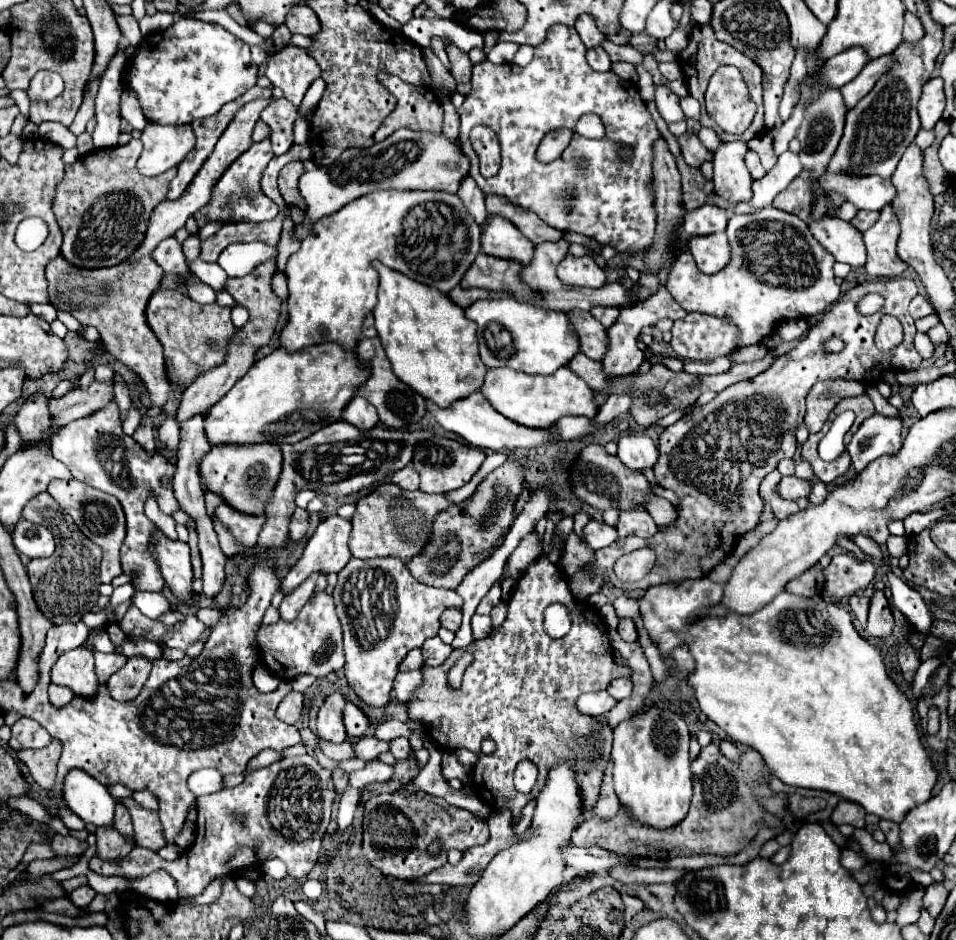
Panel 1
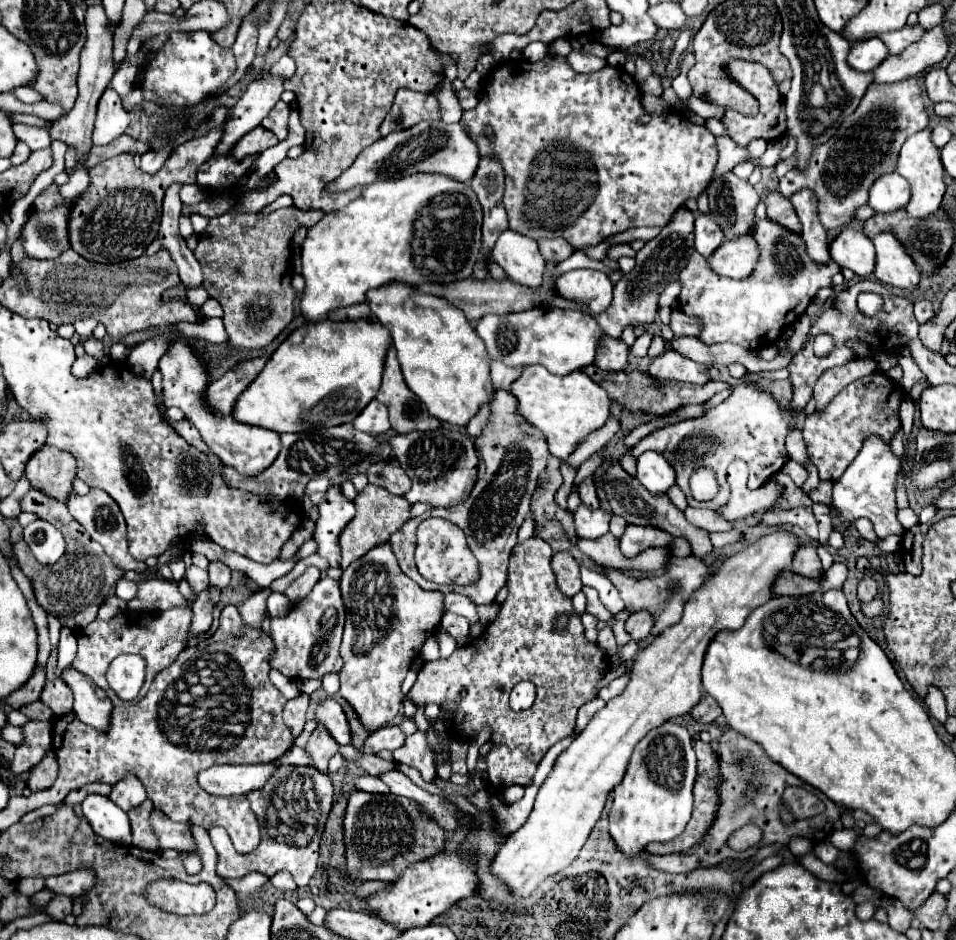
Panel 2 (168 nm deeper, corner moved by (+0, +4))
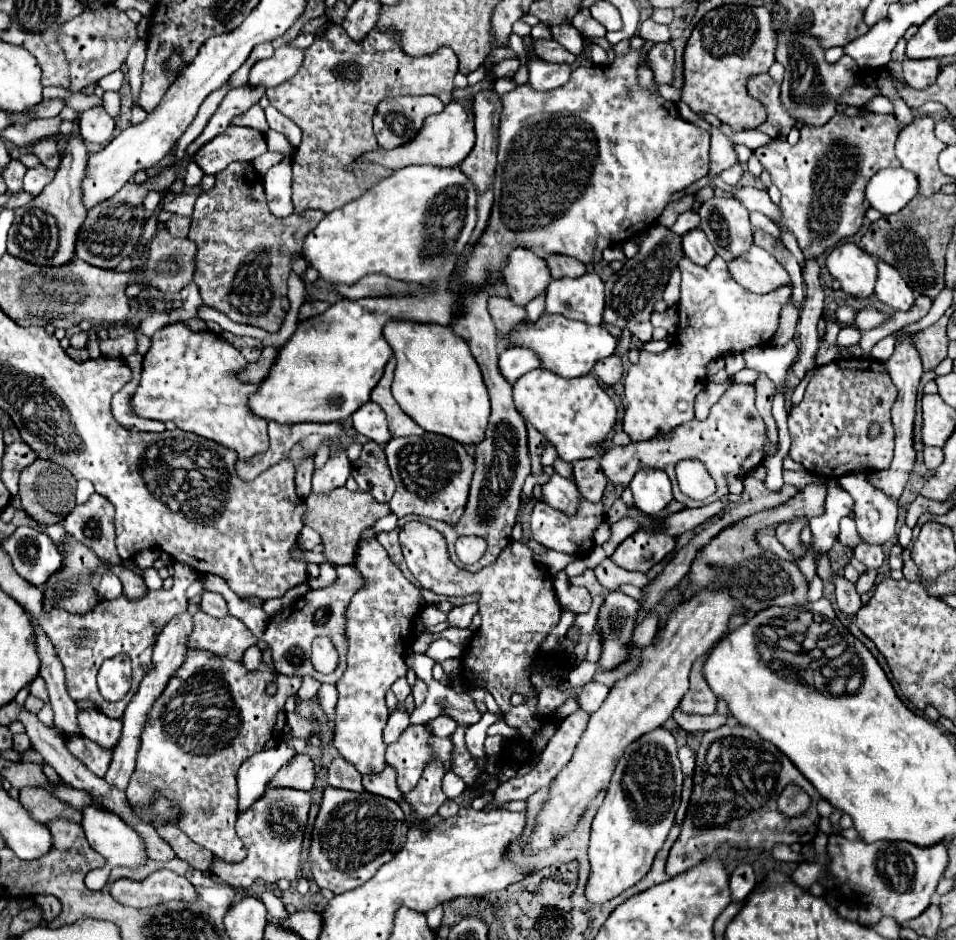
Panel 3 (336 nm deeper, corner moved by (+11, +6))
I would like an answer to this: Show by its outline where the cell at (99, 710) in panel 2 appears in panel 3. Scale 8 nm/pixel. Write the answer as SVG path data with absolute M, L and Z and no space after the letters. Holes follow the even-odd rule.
M79 709L79 731L101 747L115 747L121 735L121 719L111 719L99 709Z

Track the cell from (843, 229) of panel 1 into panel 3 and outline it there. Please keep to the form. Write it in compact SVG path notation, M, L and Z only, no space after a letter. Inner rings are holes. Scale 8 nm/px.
M851 241L833 247L827 253L827 269L839 279L841 289L855 297L867 297L873 293L877 277L877 261L869 253L863 253Z

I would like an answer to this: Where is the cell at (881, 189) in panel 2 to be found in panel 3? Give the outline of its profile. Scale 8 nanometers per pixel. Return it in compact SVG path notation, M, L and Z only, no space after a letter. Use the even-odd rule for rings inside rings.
M883 169L867 183L867 201L881 215L901 211L917 195L917 177L907 169Z

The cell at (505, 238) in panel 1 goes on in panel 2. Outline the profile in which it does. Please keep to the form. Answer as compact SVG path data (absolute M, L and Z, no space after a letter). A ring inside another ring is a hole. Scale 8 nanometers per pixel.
M508 229L498 237L492 255L514 283L526 285L530 289L538 289L542 285L546 261L542 259L534 239L522 237Z

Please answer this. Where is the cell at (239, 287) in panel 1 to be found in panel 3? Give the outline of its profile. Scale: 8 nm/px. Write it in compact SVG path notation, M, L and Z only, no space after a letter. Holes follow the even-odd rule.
M231 163L227 169L217 173L217 183L211 191L199 195L193 211L193 221L189 229L189 239L197 245L195 255L195 273L193 281L199 287L199 293L203 297L203 303L207 307L213 307L221 313L225 313L235 323L245 323L253 327L261 327L269 333L279 331L287 311L289 311L289 299L287 299L287 277L291 271L291 255L283 253L281 247L295 247L295 253L301 253L305 235L315 229L315 225L325 217L323 211L307 211L301 215L289 215L289 217L275 217L267 209L265 191L261 175L253 169L251 163Z

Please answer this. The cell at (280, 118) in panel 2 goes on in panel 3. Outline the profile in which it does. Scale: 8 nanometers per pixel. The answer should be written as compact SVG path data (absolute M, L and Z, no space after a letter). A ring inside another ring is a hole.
M257 103L257 105L253 105L251 109L247 109L245 113L237 115L237 117L233 119L233 125L253 127L253 129L257 129L257 131L261 131L261 133L267 133L267 131L269 131L269 125L267 125L265 113L263 113L263 109L261 109L261 105L259 105L259 103Z

